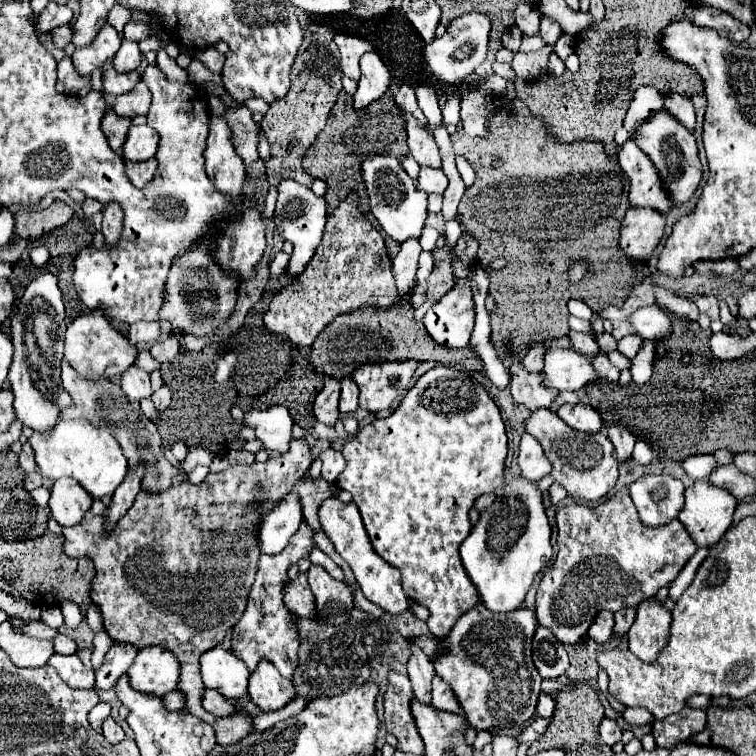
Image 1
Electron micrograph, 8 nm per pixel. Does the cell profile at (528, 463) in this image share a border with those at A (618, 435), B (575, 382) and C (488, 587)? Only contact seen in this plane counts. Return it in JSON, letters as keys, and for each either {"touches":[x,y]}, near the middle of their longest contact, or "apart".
{"A":"apart","B":"apart","C":{"touches":[527,479]}}

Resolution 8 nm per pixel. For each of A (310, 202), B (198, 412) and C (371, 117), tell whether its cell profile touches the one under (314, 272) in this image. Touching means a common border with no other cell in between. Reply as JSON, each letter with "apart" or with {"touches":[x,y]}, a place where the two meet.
{"A":{"touches":[316,247]},"B":{"touches":[275,332]},"C":{"touches":[358,207]}}

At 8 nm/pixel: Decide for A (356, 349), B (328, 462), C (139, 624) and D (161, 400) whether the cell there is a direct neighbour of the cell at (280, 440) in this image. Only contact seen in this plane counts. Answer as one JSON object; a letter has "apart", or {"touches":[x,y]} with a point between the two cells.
{"A":"apart","B":"apart","C":{"touches":[288,447]},"D":"apart"}

